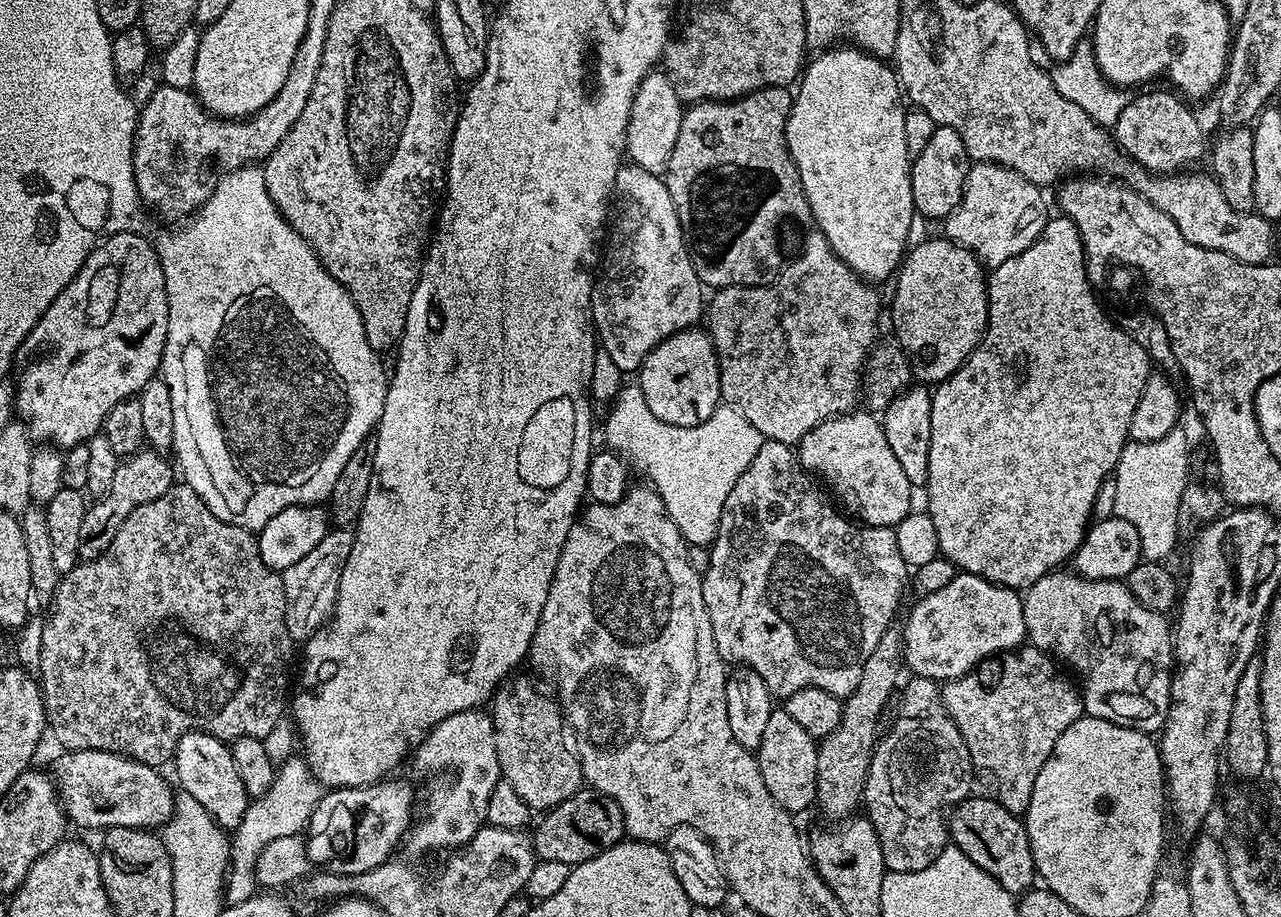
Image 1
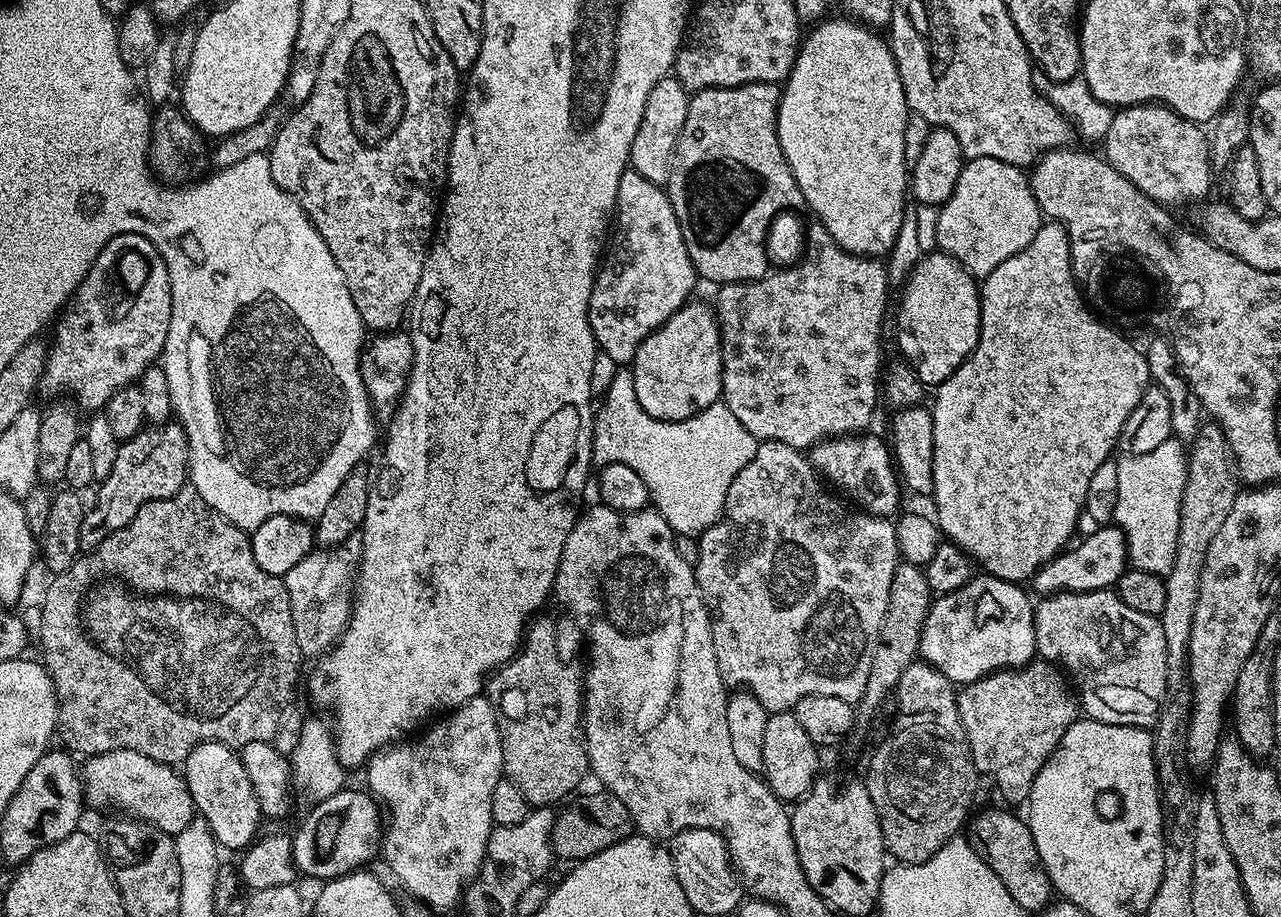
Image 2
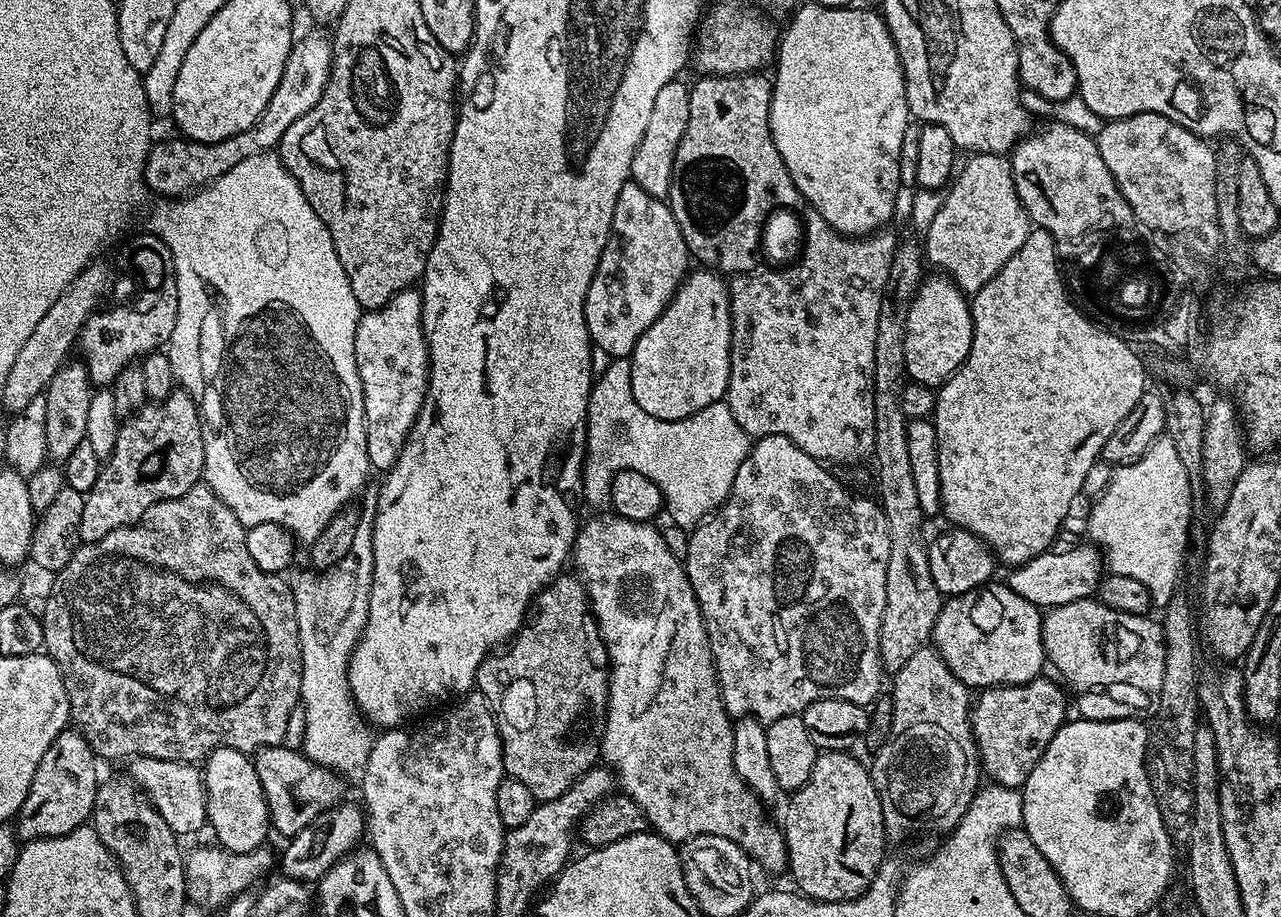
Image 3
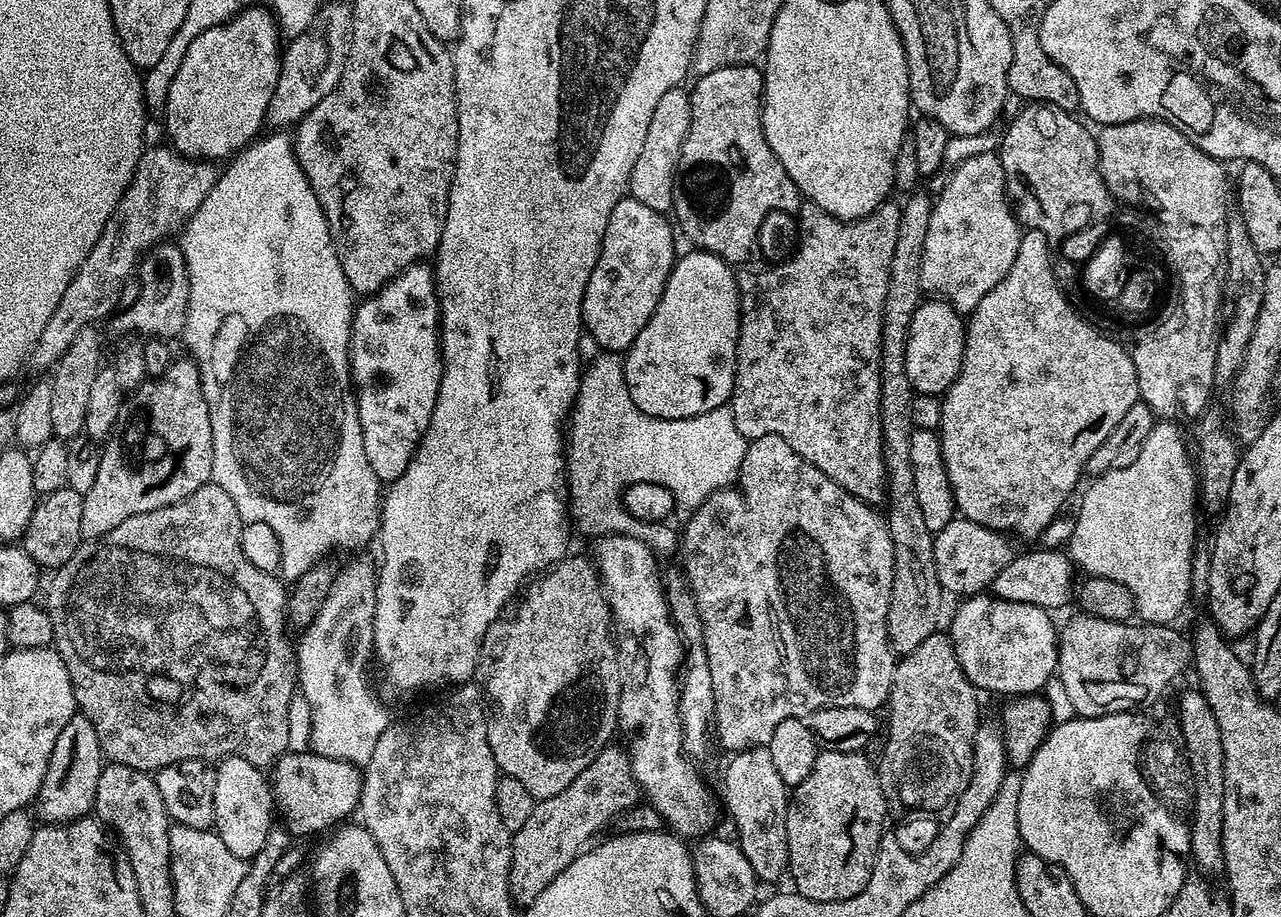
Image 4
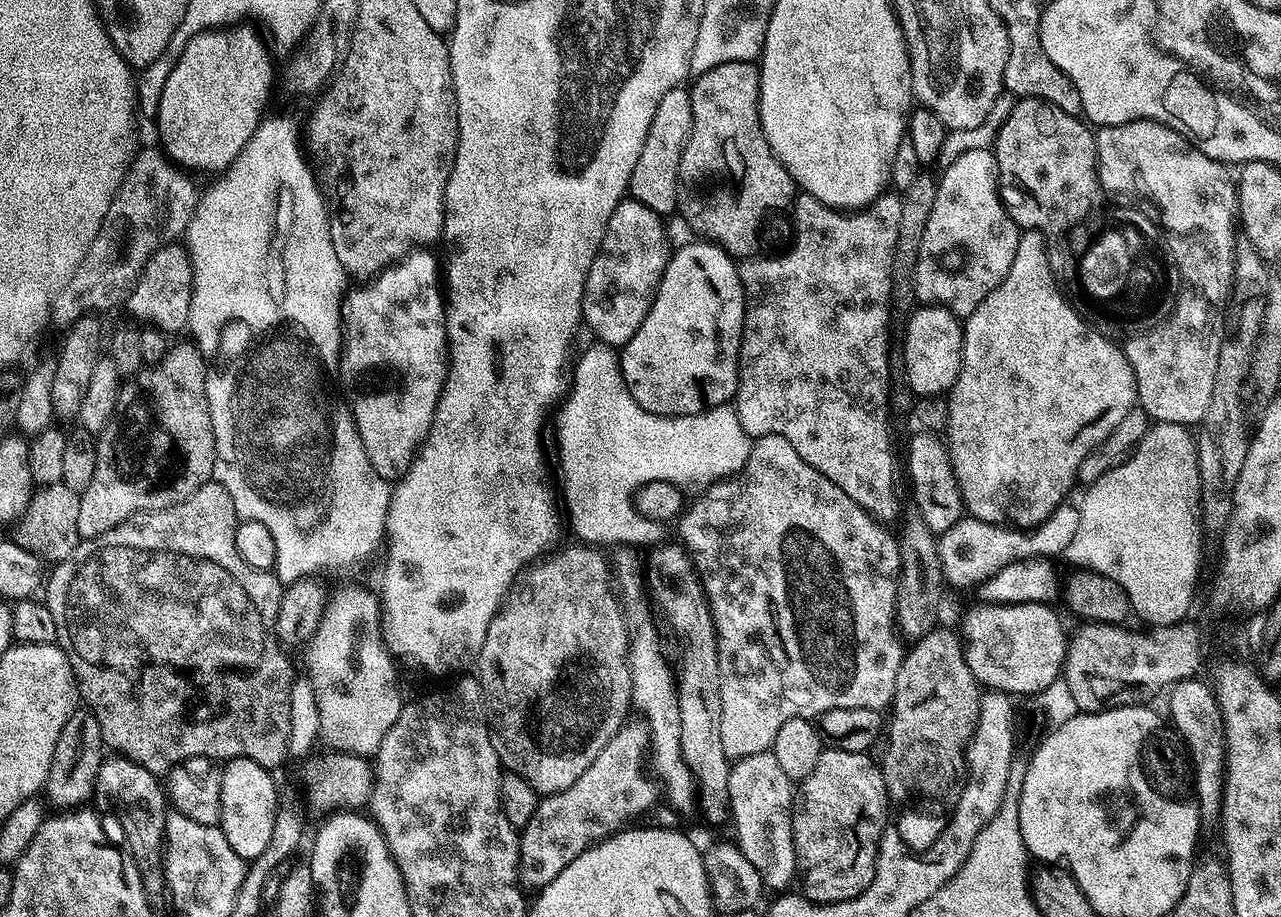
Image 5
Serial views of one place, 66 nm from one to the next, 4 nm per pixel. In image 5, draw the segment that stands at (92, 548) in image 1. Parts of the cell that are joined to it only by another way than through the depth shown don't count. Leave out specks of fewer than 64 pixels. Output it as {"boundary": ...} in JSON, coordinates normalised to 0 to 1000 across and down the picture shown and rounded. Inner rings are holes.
{"boundary":[[[135,374],[125,393],[113,396],[109,405],[104,407],[103,410],[99,411],[99,413],[94,418],[89,451],[86,456],[86,460],[83,460],[83,465],[75,475],[77,504],[73,508],[73,522],[70,525],[70,530],[67,530],[67,534],[62,538],[62,551],[61,552],[61,582],[63,589],[73,589],[73,587],[77,587],[80,582],[83,582],[83,578],[86,578],[89,574],[98,569],[98,565],[101,565],[109,558],[126,556],[127,554],[136,552],[137,550],[141,550],[143,545],[148,543],[148,539],[151,539],[151,534],[155,534],[158,528],[162,528],[166,522],[169,513],[169,479],[167,478],[167,469],[165,468],[164,443],[161,434],[162,395],[159,391],[158,384],[156,383],[152,374],[146,374],[147,375]]]}

